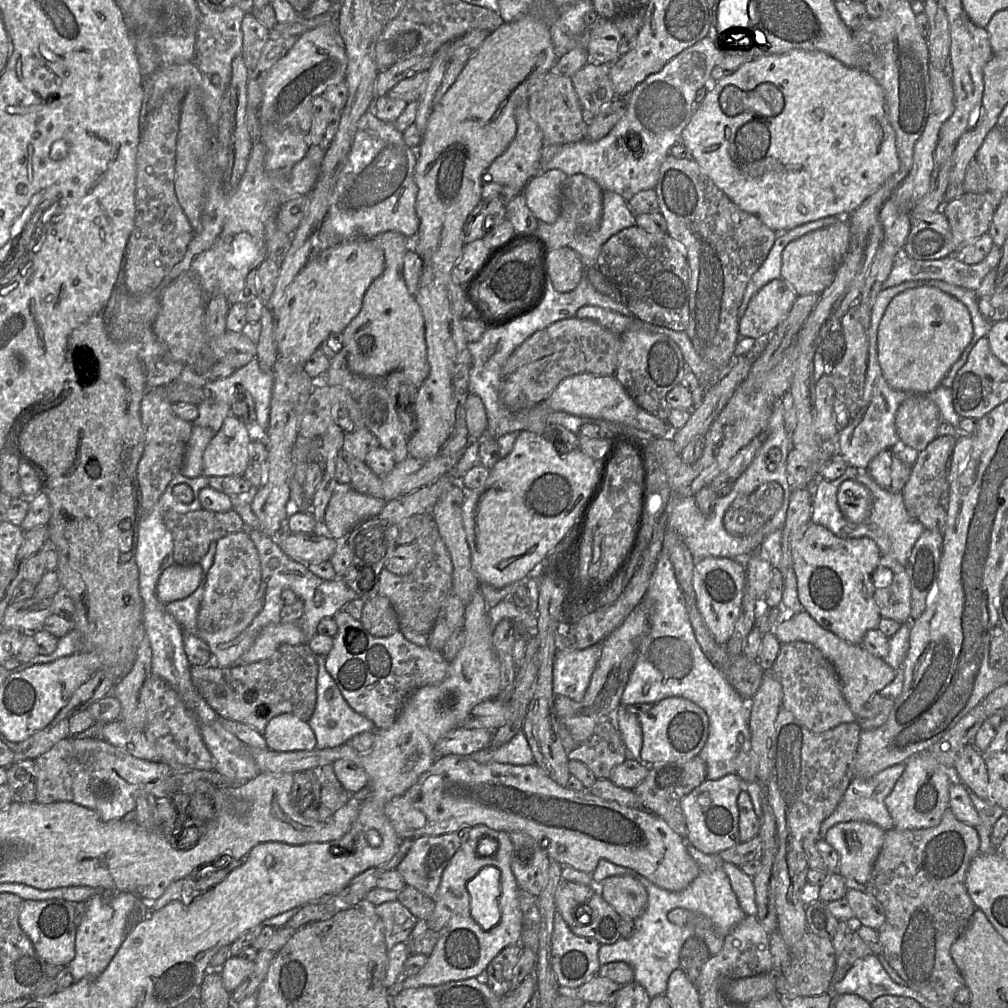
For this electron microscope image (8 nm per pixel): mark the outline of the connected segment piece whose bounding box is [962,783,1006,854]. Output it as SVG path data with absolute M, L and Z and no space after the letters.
M964 783L962 784L967 790L980 818L980 823L975 827L980 840L980 853L988 854L995 852L996 848L990 842L992 826L1006 812L992 800L979 798Z

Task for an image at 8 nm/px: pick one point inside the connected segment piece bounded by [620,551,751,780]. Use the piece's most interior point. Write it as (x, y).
(670, 663)

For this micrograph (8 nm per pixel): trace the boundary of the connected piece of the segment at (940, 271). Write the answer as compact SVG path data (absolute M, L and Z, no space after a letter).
M993 246L987 256L977 264L968 265L960 261L957 256L948 256L937 260L915 260L897 256L892 270L883 283L883 289L893 287L908 281L940 280L951 285L976 291L983 278L993 269L996 269L1002 256L1002 248Z

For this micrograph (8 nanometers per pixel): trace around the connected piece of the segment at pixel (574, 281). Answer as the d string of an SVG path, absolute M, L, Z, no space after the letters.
M563 247L549 251L548 273L555 289L568 293L578 286L584 273L584 265L577 252Z

